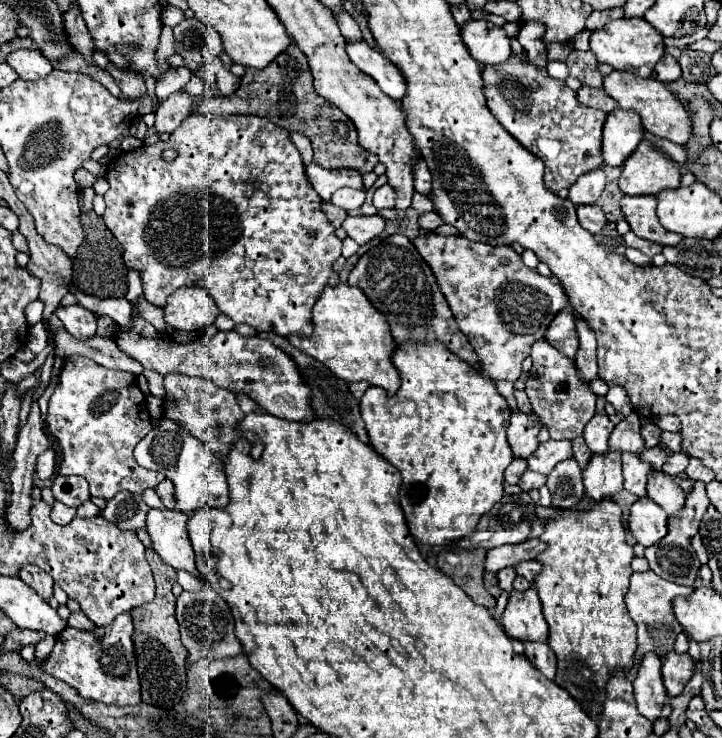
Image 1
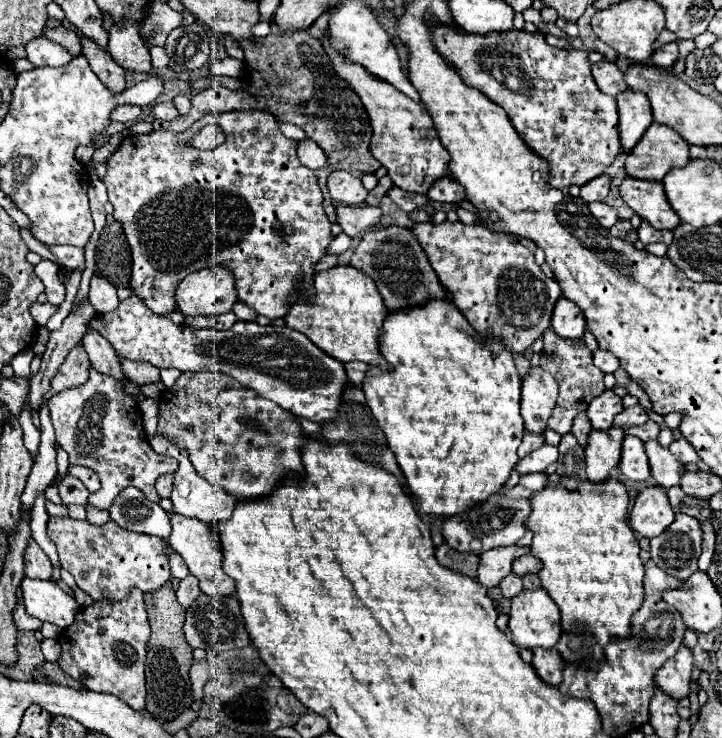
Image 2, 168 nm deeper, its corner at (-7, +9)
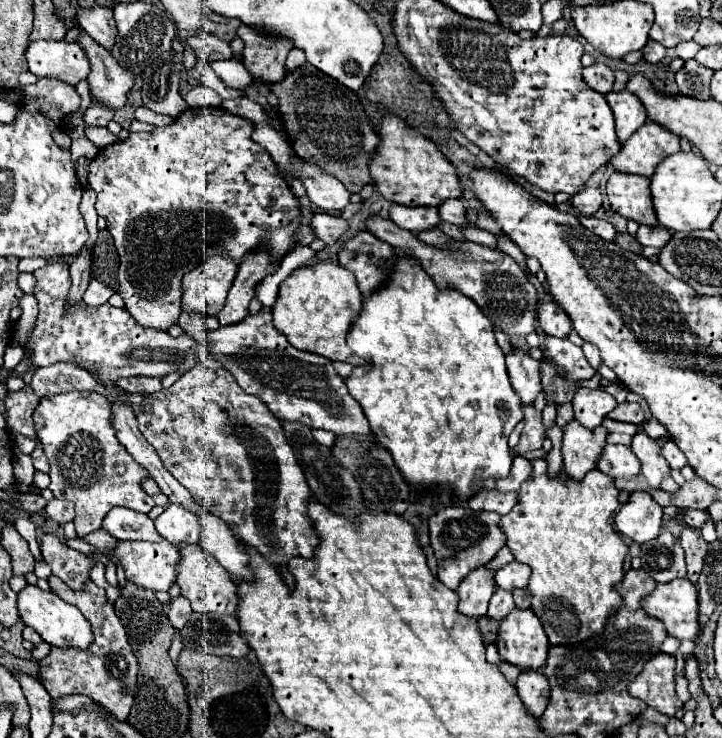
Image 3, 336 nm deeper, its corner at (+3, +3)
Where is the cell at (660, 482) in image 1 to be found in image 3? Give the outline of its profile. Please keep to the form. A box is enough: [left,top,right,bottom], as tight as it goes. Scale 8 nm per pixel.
[630,431,670,489]

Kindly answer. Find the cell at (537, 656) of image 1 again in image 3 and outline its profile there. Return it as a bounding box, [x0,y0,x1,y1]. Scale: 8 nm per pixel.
[516,669,550,717]

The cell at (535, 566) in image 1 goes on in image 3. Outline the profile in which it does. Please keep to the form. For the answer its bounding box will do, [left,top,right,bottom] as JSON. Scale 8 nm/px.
[494,561,530,589]

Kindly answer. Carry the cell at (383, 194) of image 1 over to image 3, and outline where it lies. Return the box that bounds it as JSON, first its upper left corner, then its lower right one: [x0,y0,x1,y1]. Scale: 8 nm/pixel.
[390,205,442,231]

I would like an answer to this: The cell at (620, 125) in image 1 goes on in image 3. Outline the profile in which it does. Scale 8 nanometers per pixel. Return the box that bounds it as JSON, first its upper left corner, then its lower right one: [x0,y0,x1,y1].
[606,91,646,145]

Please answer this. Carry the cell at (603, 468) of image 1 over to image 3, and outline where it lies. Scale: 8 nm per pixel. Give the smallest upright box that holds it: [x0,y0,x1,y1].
[562,421,606,481]

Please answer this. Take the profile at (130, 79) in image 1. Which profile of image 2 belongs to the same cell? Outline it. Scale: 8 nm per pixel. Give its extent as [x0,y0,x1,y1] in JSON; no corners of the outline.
[108,23,150,73]

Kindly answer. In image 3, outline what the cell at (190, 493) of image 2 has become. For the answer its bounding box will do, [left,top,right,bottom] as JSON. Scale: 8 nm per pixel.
[156,503,202,545]

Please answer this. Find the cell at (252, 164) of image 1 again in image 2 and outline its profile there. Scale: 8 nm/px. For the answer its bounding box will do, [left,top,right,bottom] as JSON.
[104,109,334,319]

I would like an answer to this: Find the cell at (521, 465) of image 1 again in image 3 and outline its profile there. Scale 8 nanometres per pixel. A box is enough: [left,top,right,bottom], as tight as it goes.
[514,407,546,455]

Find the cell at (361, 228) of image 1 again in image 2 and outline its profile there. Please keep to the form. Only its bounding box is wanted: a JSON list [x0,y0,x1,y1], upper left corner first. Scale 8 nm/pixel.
[336,205,382,237]

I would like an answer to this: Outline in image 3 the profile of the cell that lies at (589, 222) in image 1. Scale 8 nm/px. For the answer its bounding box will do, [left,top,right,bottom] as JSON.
[580,215,616,241]

